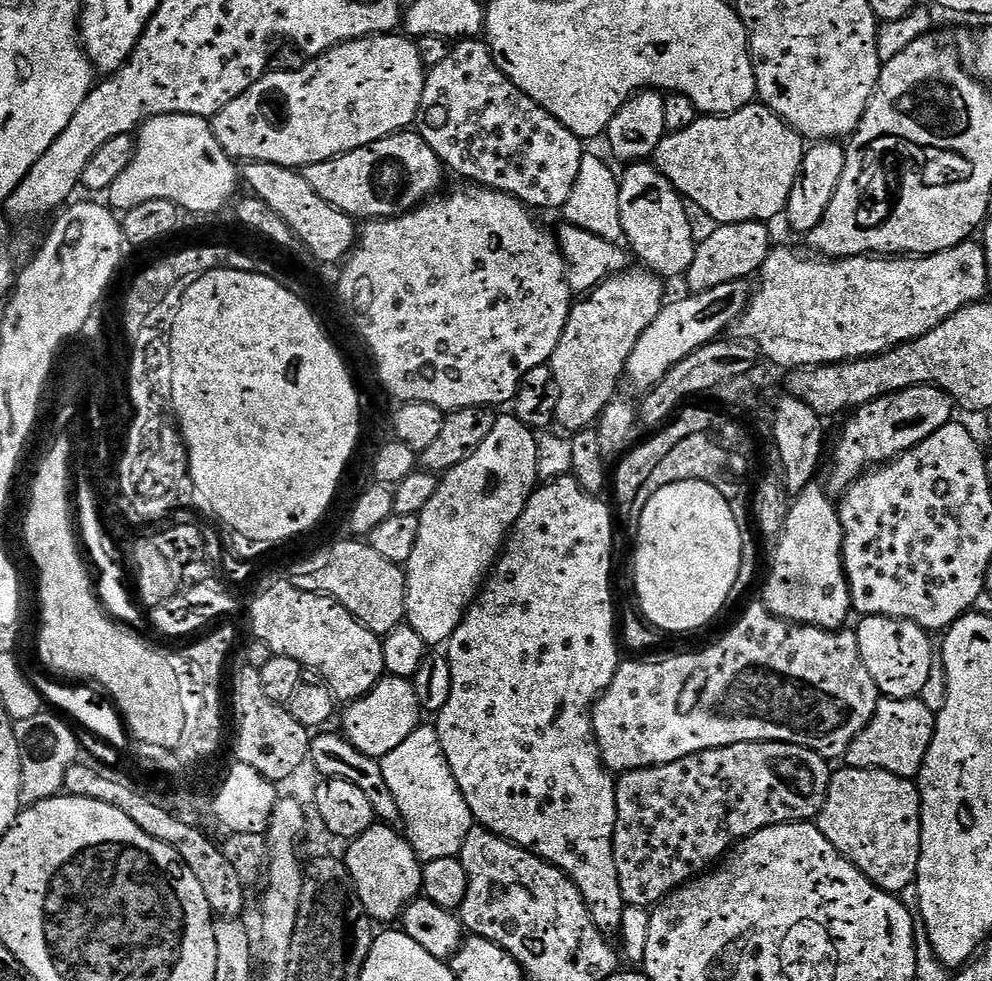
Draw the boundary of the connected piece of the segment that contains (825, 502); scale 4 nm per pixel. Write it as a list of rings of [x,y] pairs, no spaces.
[[[823,483],[808,484],[791,501],[784,537],[775,545],[774,552],[776,557],[764,584],[763,604],[778,618],[794,624],[843,629],[848,615],[854,612],[844,567],[844,531],[837,501]]]

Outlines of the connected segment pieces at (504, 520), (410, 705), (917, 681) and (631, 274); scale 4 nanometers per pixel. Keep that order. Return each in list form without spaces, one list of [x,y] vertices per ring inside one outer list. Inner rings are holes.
[[[515,414],[497,415],[494,430],[486,442],[474,450],[466,462],[458,462],[449,472],[443,473],[434,498],[419,514],[418,542],[414,554],[406,565],[408,577],[407,627],[418,630],[429,646],[447,645],[448,639],[458,630],[477,596],[482,591],[486,577],[493,571],[502,549],[512,531],[512,525],[522,514],[526,502],[538,487],[538,436],[521,422]]]
[[[385,675],[360,700],[351,701],[343,709],[344,728],[342,735],[349,740],[362,754],[383,758],[390,750],[398,750],[410,734],[422,723],[422,709],[418,702],[415,683],[403,676]],[[421,716],[421,717],[420,717]]]
[[[866,616],[854,628],[858,638],[858,650],[862,654],[862,662],[866,662],[866,670],[870,670],[870,678],[878,686],[881,697],[889,700],[915,700],[920,691],[930,682],[932,665],[933,637],[922,626],[902,618],[886,618],[885,616]]]
[[[629,270],[620,273],[619,276],[611,276],[610,279],[603,280],[598,287],[593,288],[592,291],[587,293],[583,298],[577,299],[572,305],[572,313],[568,316],[568,321],[566,322],[566,330],[562,334],[562,338],[558,342],[558,346],[554,350],[554,354],[550,361],[552,373],[558,382],[558,406],[556,407],[555,423],[557,425],[561,424],[561,426],[565,428],[565,430],[563,429],[565,433],[575,434],[581,432],[582,429],[593,427],[593,425],[599,421],[605,406],[618,396],[616,387],[619,386],[620,380],[622,384],[622,381],[625,379],[628,359],[634,350],[634,346],[638,346],[638,338],[642,338],[642,334],[646,334],[646,326],[650,326],[650,322],[654,322],[654,318],[658,318],[660,309],[663,308],[666,303],[666,297],[664,297],[665,281],[654,272],[649,272],[647,270],[639,271],[640,272]]]

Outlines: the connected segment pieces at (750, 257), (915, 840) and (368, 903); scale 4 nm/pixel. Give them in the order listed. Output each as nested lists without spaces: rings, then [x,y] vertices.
[[[759,220],[721,224],[720,228],[706,242],[696,245],[694,262],[686,273],[689,293],[714,290],[716,286],[726,286],[726,282],[748,280],[755,277],[764,267],[766,258],[772,253],[774,241],[768,233],[769,225]]]
[[[841,768],[833,771],[826,806],[818,817],[820,833],[882,891],[904,894],[916,883],[920,861],[920,789],[893,772]]]
[[[377,822],[370,830],[366,830],[366,834],[362,834],[357,840],[351,841],[347,845],[348,856],[343,857],[344,865],[350,870],[350,878],[358,890],[358,898],[362,898],[362,906],[376,922],[380,922],[380,920],[399,921],[403,917],[405,908],[421,895],[424,887],[422,861],[416,857],[416,851],[412,849],[407,839],[396,831],[395,827]]]

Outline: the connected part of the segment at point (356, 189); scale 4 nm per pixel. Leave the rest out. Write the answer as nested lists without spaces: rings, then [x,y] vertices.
[[[405,130],[378,142],[370,142],[370,146],[350,150],[333,160],[311,164],[303,169],[302,175],[306,182],[310,182],[318,198],[330,202],[330,206],[350,217],[371,222],[405,216],[435,197],[441,191],[440,183],[444,180],[446,169],[434,150],[430,150],[428,143],[420,137],[419,131]]]

